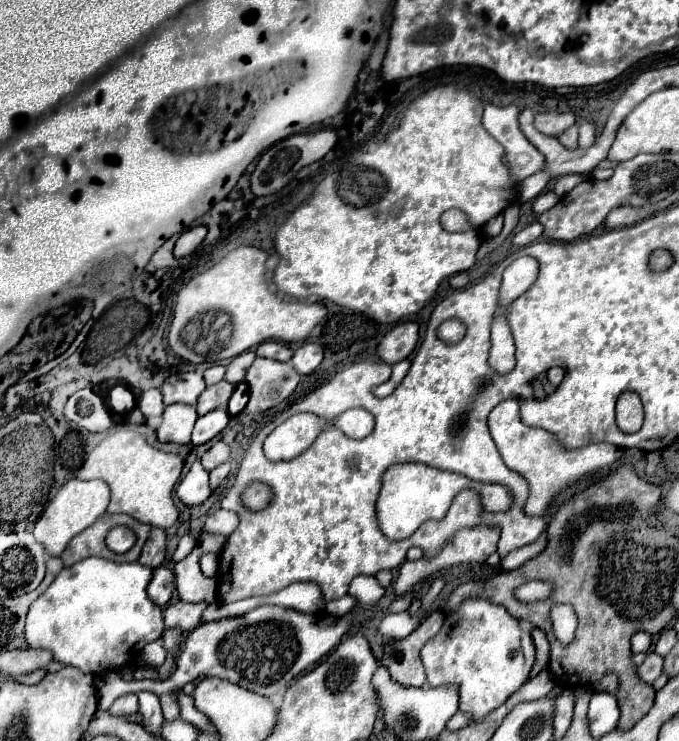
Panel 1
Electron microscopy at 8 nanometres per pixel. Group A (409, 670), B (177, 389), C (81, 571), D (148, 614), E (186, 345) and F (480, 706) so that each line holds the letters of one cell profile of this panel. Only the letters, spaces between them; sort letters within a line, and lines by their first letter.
A
B
C D
E
F

